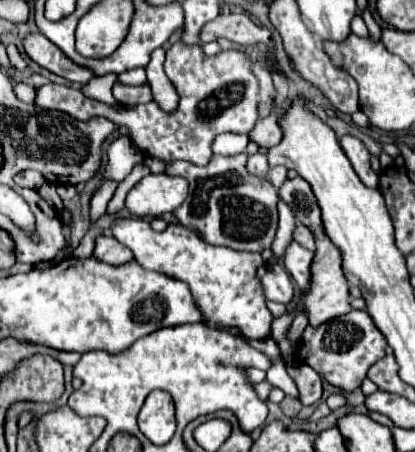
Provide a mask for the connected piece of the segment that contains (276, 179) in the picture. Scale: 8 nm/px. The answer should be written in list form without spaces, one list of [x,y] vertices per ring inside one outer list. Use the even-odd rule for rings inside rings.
[[[273,167],[273,169],[269,169],[269,181],[279,189],[287,181],[287,169],[285,167]]]

